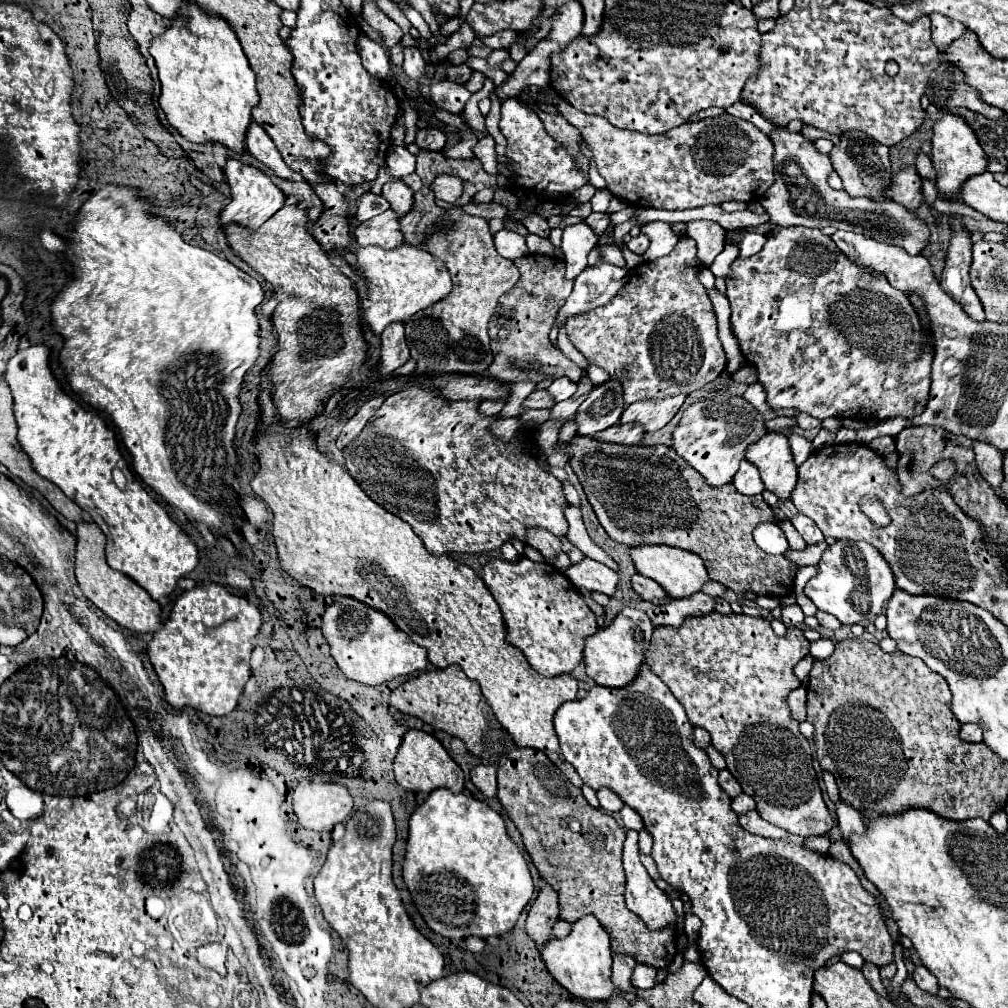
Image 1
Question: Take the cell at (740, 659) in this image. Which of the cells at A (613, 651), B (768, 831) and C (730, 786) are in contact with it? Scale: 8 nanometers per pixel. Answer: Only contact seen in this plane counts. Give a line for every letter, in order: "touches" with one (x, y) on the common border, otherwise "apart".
A: touches (648, 644)
B: touches (770, 822)
C: touches (735, 778)

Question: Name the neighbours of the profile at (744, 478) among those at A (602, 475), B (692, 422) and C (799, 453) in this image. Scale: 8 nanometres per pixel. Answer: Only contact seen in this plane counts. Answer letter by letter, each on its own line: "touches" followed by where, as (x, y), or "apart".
A: touches (741, 493)
B: touches (737, 470)
C: apart

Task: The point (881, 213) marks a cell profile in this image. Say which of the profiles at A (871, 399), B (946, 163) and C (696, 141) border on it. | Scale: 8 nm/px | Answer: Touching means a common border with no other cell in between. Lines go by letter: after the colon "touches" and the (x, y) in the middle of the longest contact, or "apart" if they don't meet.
A: touches (793, 225)
B: apart
C: touches (773, 167)

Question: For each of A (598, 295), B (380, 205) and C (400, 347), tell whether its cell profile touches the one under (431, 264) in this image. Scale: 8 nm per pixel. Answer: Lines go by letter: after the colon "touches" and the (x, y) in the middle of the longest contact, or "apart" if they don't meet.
A: apart
B: apart
C: touches (387, 325)

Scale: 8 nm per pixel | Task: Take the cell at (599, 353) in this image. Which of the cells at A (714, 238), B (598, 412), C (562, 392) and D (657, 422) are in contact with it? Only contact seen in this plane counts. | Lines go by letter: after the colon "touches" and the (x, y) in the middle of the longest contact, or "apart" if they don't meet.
A: touches (696, 249)
B: touches (621, 389)
C: apart
D: touches (656, 399)

